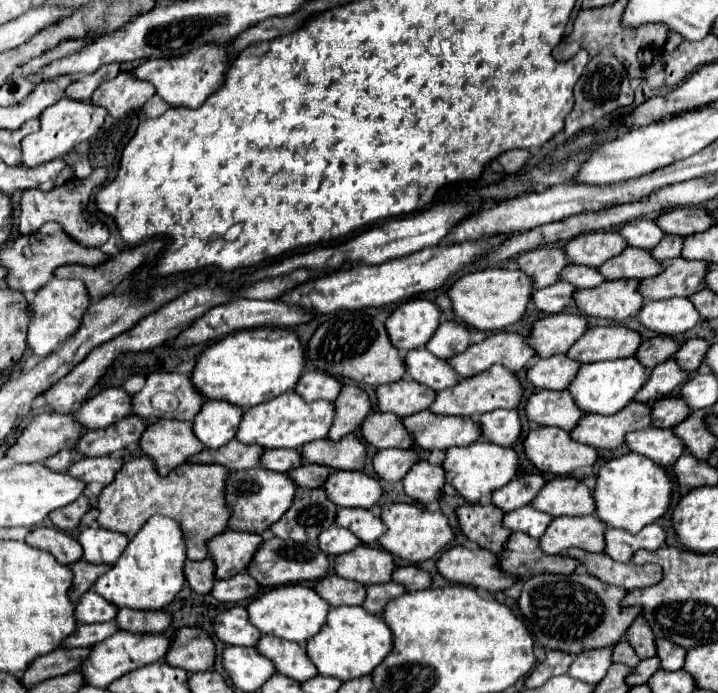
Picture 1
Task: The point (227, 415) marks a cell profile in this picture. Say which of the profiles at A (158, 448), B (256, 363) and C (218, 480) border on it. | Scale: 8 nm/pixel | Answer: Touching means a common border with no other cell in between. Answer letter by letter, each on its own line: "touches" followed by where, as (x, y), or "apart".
A: touches (196, 436)
B: touches (227, 402)
C: apart

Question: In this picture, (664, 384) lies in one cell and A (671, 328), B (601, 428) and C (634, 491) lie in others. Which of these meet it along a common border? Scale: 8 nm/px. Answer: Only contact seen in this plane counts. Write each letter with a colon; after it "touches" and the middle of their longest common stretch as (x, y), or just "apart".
A: apart
B: touches (642, 401)
C: apart

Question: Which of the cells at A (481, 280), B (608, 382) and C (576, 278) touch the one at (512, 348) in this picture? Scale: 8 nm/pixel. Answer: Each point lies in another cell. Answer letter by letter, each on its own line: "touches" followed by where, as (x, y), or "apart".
A: touches (497, 331)
B: apart
C: apart

